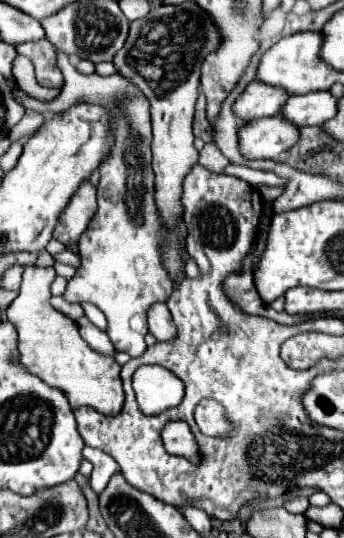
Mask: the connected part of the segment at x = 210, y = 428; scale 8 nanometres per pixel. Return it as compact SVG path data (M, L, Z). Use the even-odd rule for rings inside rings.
M202 401L196 407L194 417L200 431L210 437L228 437L228 433L232 431L232 423L218 401Z

